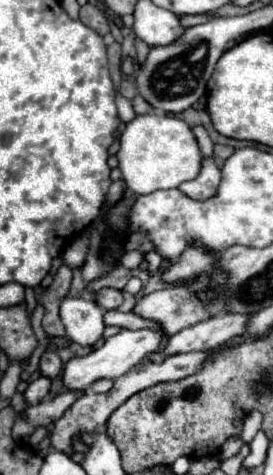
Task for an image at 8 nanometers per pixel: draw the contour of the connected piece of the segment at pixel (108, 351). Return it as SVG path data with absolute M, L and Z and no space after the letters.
M121 330L119 334L107 338L101 348L89 352L87 356L71 358L65 364L63 374L61 374L63 388L65 390L73 390L73 392L83 392L93 382L97 382L101 378L115 380L115 378L123 376L131 366L135 366L139 360L147 358L147 354L155 352L159 348L159 340L161 340L161 332L153 332L153 330Z

